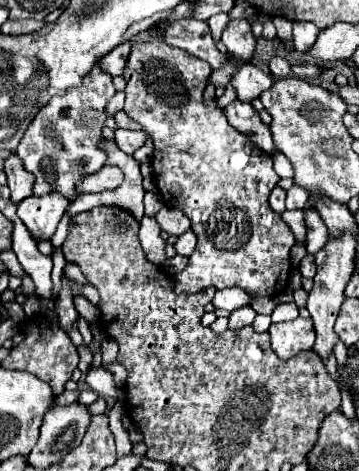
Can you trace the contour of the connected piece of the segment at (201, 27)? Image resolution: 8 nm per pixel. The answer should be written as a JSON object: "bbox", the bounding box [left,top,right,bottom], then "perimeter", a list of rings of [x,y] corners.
{"bbox":[165,20,229,68],"perimeter":[[[177,20],[165,28],[165,42],[191,52],[193,56],[211,64],[211,68],[223,68],[229,58],[219,52],[207,22],[201,20]]]}

